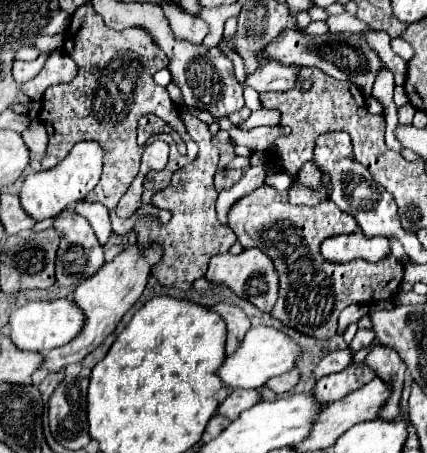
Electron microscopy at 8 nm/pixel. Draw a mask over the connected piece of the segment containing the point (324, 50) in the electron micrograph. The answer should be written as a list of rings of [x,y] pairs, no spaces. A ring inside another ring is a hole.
[[[298,26],[284,28],[268,46],[262,50],[262,58],[276,60],[284,66],[314,66],[324,74],[336,80],[350,80],[362,92],[370,92],[378,72],[384,68],[378,54],[368,46],[362,34],[324,34],[324,36],[310,36]]]

